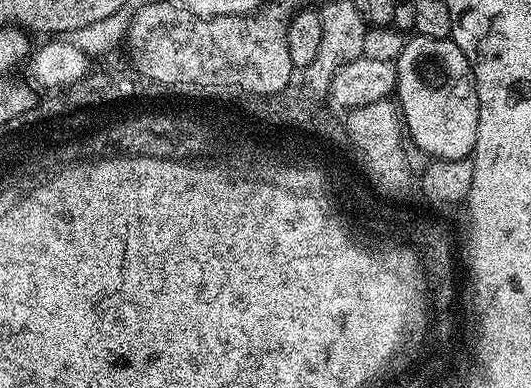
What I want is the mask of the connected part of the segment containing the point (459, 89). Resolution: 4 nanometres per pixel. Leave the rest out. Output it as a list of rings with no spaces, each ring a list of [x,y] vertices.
[[[428,40],[424,45],[427,46],[419,57],[419,66],[414,69],[413,66],[407,65],[397,77],[397,105],[401,110],[402,124],[410,140],[411,137],[415,140],[416,147],[432,153],[432,158],[440,161],[468,160],[475,152],[479,131],[479,100],[471,64],[461,47],[455,45],[454,40]]]

